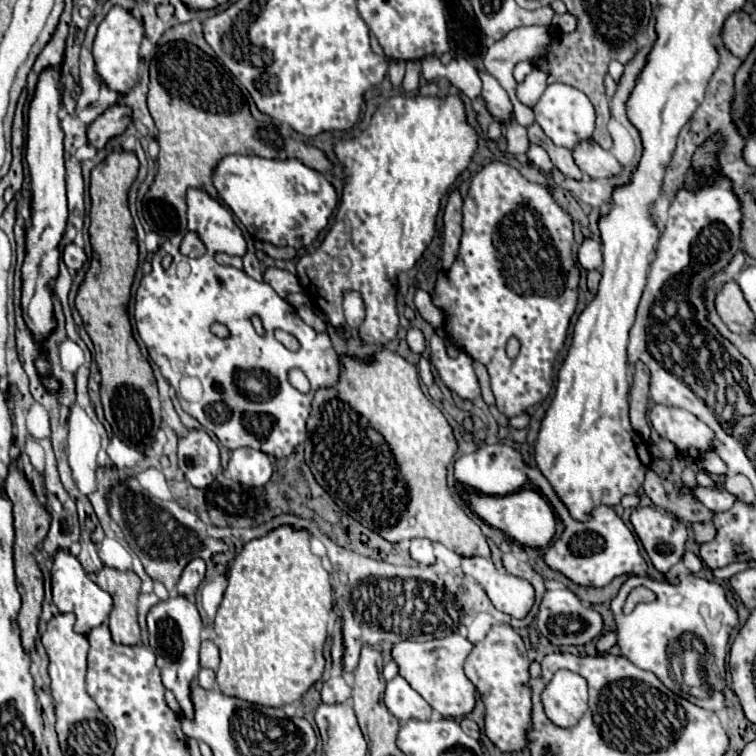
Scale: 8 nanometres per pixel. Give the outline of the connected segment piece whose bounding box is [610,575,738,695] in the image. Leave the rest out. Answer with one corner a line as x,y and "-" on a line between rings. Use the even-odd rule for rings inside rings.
630,575
624,585
620,587
618,595
614,597
614,601
610,603
610,609
614,613
614,619
618,619
618,647
620,653
630,659
636,667
652,671
668,689
672,689
674,693
680,695
680,687
670,679
668,673
668,645
678,641
684,633
692,633
696,637
700,637
706,643
706,681
708,685
712,685
714,689
722,691
726,687
726,651
724,651
724,641
728,647
728,637
730,631
736,627
738,623
738,615
732,609
732,605
726,601
726,593
724,589
714,583
714,581
706,581
694,575
684,575
684,579
680,579
680,583
670,585
666,581
654,581
650,577
638,577
638,575
-
644,585
650,591
656,593
656,601
652,603
640,603
636,605
636,609
630,615
622,613
622,605
628,597
628,593
638,587

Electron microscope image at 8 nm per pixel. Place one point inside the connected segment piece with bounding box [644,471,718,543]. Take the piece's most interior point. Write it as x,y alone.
664,494

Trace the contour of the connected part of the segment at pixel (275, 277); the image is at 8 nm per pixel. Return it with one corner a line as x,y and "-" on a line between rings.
268,267
264,273
264,281
282,297
286,299
290,293
298,293
302,291
302,285
298,281
296,275
284,271
284,269
276,269
276,267

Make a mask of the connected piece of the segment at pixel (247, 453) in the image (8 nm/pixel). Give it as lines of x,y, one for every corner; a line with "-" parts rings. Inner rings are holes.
240,447
230,453
228,473
242,485
264,487
272,477
272,463
266,453
250,447

